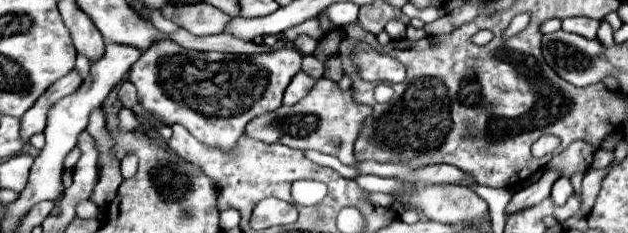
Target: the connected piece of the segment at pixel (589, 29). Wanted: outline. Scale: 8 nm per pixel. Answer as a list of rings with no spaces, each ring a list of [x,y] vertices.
[[[569,17],[569,19],[563,19],[563,31],[577,33],[577,35],[587,37],[587,39],[595,39],[597,29],[599,29],[599,21],[589,19],[589,17]]]

